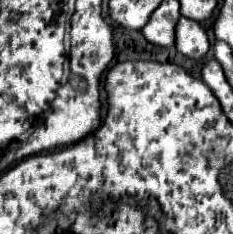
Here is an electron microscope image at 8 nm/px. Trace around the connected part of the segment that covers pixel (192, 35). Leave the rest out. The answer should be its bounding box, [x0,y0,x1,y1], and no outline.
[176,17,210,59]

